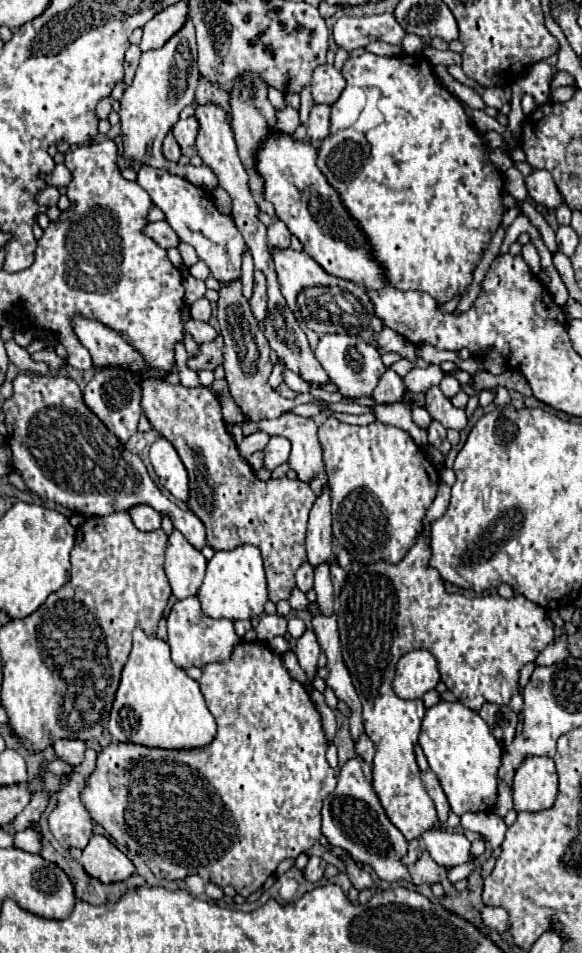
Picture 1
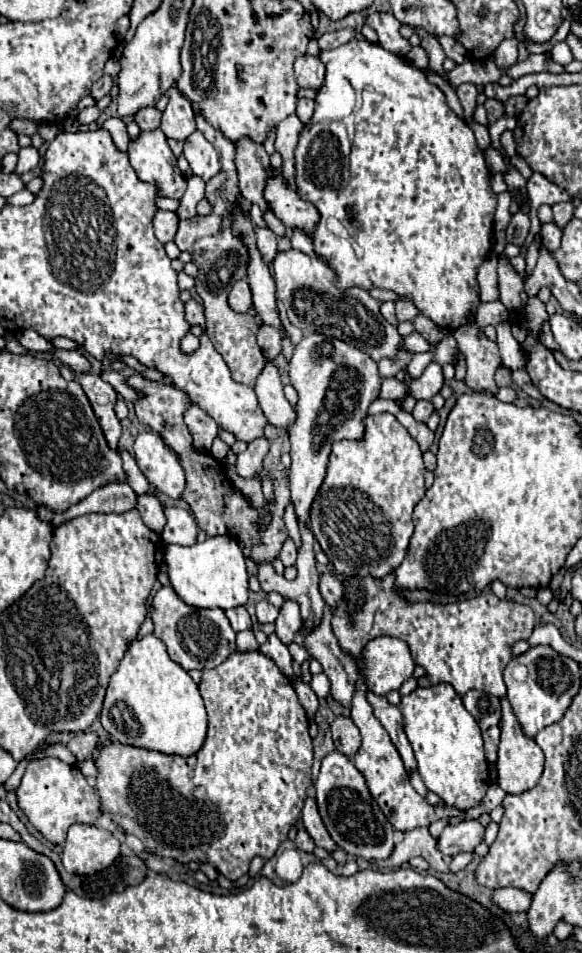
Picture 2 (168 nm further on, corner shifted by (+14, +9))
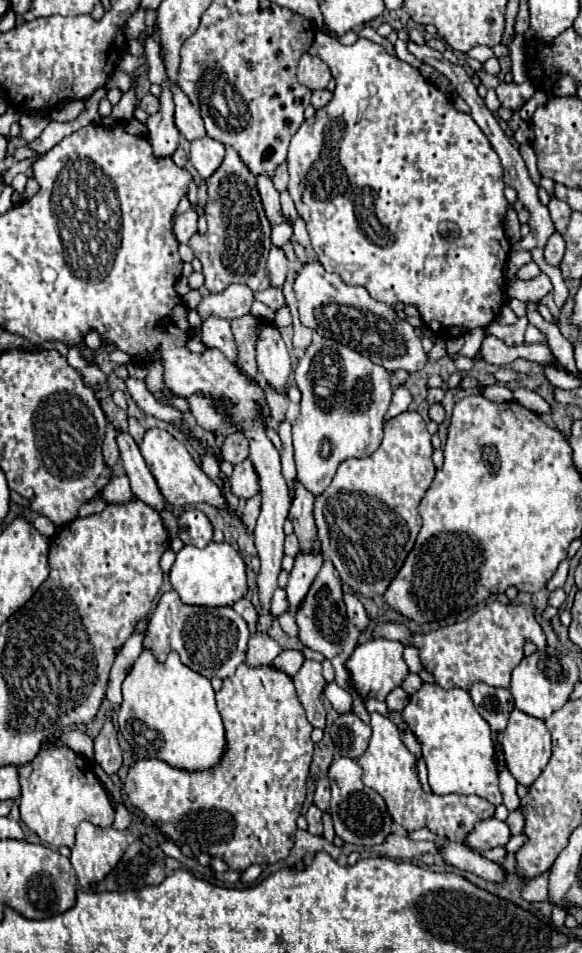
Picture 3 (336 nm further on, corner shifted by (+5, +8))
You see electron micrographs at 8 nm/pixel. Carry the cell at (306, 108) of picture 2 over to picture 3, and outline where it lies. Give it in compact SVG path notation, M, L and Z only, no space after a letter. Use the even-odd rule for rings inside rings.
M319 89L319 91L313 91L313 99L311 99L311 105L313 105L315 109L321 109L321 107L325 107L325 105L331 101L331 97L333 97L333 93L331 93L331 91L327 91L327 89Z

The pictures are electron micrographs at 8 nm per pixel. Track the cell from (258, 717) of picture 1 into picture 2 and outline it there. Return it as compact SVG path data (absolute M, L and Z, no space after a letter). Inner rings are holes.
M232 652L220 666L216 666L212 670L202 668L202 680L200 680L198 688L200 688L200 696L204 698L204 704L208 710L208 734L206 734L204 746L196 754L176 756L176 754L162 754L162 752L146 750L146 748L112 742L108 746L102 746L94 760L94 764L98 768L94 790L100 796L102 814L110 816L112 822L116 822L126 834L140 838L148 854L156 854L162 858L174 858L182 864L188 864L192 860L200 862L200 864L210 864L228 880L238 880L240 876L244 876L248 872L248 866L254 856L262 856L264 860L272 858L274 852L278 850L278 846L288 838L290 828L296 826L296 822L300 820L300 812L306 802L306 790L312 784L312 760L314 760L312 738L308 736L308 716L296 698L292 682L262 652Z

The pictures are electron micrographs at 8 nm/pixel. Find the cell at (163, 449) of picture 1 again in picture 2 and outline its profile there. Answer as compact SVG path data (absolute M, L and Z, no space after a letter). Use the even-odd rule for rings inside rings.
M142 432L134 442L138 468L152 488L170 498L180 498L184 490L184 470L176 454L164 444L156 432Z

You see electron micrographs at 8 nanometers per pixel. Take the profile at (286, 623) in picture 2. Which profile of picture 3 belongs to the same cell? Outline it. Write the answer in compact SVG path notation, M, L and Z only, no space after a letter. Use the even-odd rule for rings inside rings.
M305 551L297 553L295 565L289 573L289 583L287 583L289 611L295 611L295 607L299 607L299 599L307 595L307 587L311 587L321 565L323 565L321 553L305 553Z

